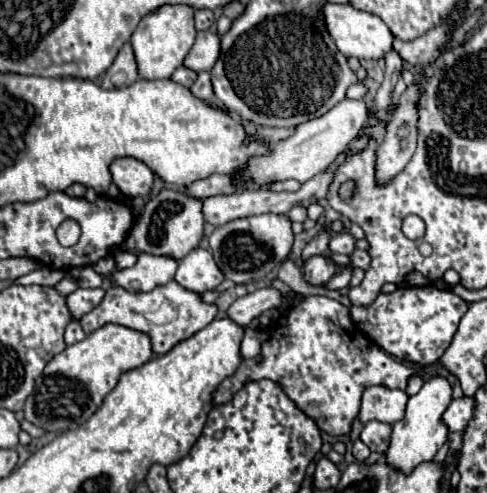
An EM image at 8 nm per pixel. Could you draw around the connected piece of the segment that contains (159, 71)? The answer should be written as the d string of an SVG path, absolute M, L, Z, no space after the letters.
M163 4L157 10L149 12L147 16L141 18L137 30L131 36L131 46L135 50L139 74L147 80L159 80L159 78L169 78L175 68L183 64L183 56L191 50L191 44L195 42L195 24L193 24L193 6L185 4Z

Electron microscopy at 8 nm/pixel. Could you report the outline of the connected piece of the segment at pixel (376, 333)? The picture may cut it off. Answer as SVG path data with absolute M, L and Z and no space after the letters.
M409 286L397 288L391 294L381 292L369 308L353 306L351 320L387 354L425 366L439 360L449 348L465 312L467 302L449 290L437 290L435 286Z

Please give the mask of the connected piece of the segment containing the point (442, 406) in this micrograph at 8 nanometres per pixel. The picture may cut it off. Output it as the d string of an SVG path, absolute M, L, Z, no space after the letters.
M431 376L425 380L421 390L415 396L409 396L405 418L393 424L391 444L387 450L387 464L399 468L401 472L411 472L421 462L429 462L435 458L437 450L447 442L449 430L447 424L441 420L447 406L453 400L453 388L445 376Z

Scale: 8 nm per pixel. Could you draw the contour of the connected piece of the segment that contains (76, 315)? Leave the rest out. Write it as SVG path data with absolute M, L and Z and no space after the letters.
M77 288L73 294L69 294L65 298L67 300L67 308L71 312L71 318L79 320L87 312L91 312L95 306L101 304L103 296L105 296L103 288Z

